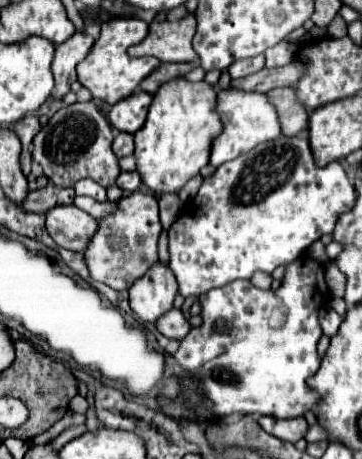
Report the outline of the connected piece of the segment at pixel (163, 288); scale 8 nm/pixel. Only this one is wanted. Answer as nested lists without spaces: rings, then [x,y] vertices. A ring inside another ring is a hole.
[[[161,260],[151,266],[151,272],[143,274],[129,290],[131,310],[143,322],[155,322],[169,308],[173,308],[173,298],[177,294],[177,282],[169,266]]]

